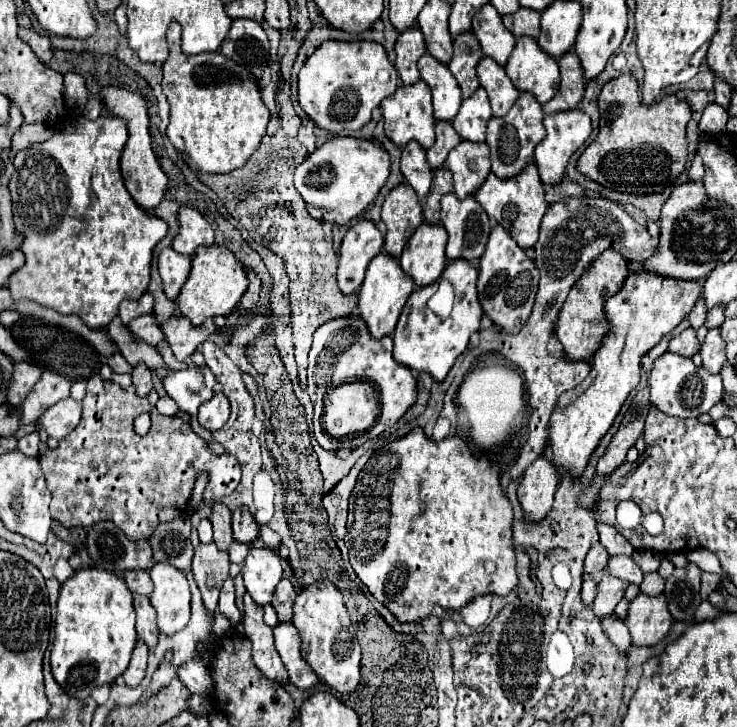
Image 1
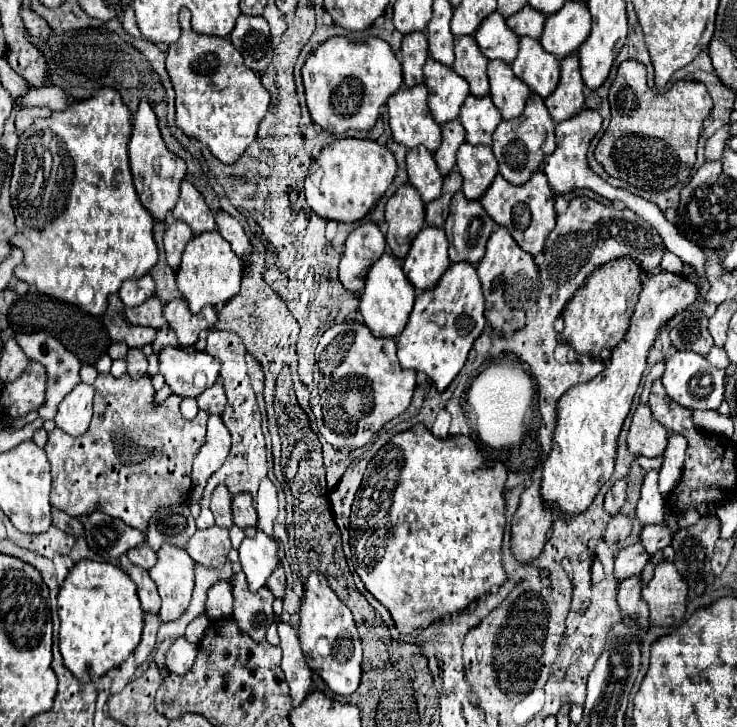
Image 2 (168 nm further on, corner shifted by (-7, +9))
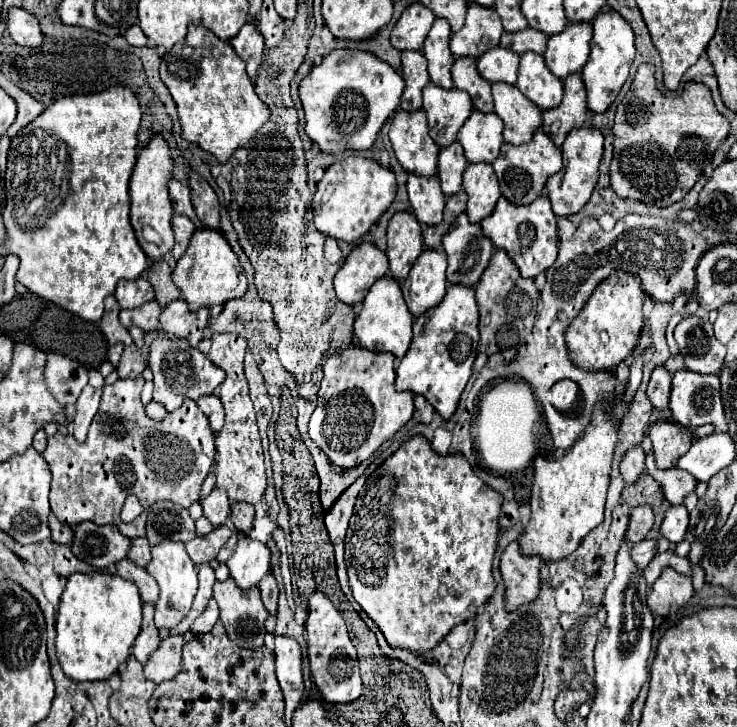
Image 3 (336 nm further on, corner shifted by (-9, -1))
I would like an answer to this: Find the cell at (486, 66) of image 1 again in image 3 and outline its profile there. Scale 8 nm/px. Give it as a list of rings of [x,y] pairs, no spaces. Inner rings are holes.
[[[492,84],[494,112],[504,122],[504,140],[508,144],[526,144],[532,140],[534,132],[542,126],[542,112],[536,108],[516,86],[512,84]]]

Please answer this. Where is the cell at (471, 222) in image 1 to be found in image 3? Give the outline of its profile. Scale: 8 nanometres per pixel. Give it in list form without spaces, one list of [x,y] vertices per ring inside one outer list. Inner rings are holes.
[[[460,214],[448,234],[442,238],[448,256],[448,282],[474,286],[492,258],[492,242],[482,236],[480,224],[470,224],[466,214]]]

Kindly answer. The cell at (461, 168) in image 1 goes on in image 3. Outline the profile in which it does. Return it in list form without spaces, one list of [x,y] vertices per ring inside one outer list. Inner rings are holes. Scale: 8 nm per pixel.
[[[468,164],[464,172],[464,186],[468,194],[468,218],[472,224],[488,218],[500,198],[498,178],[492,164]]]

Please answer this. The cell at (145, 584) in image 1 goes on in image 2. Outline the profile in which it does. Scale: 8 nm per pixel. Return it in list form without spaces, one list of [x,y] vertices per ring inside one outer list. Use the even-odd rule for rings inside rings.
[[[144,544],[142,548],[134,548],[134,552],[130,552],[126,556],[134,566],[140,566],[144,570],[150,570],[156,564],[156,554],[148,544]]]

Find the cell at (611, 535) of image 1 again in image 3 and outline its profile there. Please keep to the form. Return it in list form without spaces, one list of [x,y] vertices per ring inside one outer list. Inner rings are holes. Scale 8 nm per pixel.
[[[640,444],[630,446],[626,450],[626,454],[622,456],[620,474],[622,474],[626,486],[634,484],[638,480],[638,476],[642,474],[642,470],[644,470],[644,458],[646,458],[646,454],[644,454],[644,448]]]

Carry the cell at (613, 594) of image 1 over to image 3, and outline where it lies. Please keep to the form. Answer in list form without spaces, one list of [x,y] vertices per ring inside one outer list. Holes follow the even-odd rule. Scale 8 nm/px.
[[[648,538],[648,540],[640,540],[638,544],[634,544],[632,558],[644,570],[648,566],[648,562],[656,556],[656,552],[658,552],[658,540],[656,538]]]

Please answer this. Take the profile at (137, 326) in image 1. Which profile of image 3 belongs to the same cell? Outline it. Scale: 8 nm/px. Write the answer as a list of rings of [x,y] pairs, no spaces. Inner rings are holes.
[[[150,300],[138,308],[130,308],[130,310],[122,310],[120,312],[120,322],[130,328],[130,326],[138,326],[144,332],[150,330],[158,330],[158,316],[162,312],[162,306],[156,300]]]

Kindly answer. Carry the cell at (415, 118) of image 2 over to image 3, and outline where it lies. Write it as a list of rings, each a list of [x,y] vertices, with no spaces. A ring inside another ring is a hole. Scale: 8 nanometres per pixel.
[[[398,110],[390,128],[390,142],[398,162],[406,172],[428,178],[436,174],[440,148],[432,144],[432,138],[428,134],[428,122],[422,110]]]

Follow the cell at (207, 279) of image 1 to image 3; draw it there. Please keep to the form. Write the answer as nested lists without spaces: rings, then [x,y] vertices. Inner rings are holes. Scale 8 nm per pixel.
[[[196,228],[190,246],[178,258],[178,264],[172,272],[172,280],[182,292],[182,298],[188,302],[190,310],[198,310],[200,306],[216,306],[224,304],[232,298],[240,298],[246,292],[246,276],[240,268],[240,262],[224,236],[212,228]]]

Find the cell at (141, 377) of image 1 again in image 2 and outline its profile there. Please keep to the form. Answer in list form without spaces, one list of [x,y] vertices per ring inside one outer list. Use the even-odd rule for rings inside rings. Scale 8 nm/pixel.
[[[132,348],[132,350],[128,352],[126,362],[128,362],[128,374],[130,374],[134,380],[142,378],[142,376],[146,374],[146,370],[148,370],[148,360],[146,360],[146,356],[144,356],[144,352],[142,352],[140,348]]]

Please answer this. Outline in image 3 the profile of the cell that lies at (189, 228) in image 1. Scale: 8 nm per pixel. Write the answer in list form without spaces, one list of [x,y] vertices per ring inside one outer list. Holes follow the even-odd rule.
[[[170,178],[168,180],[168,192],[170,192],[170,200],[172,200],[174,212],[188,216],[196,224],[196,228],[202,228],[202,222],[196,218],[194,206],[190,202],[190,188],[184,182],[180,182],[176,178]]]

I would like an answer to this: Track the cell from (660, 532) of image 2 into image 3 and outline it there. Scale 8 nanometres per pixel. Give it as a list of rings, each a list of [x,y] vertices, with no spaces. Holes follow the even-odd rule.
[[[672,506],[660,526],[660,534],[666,536],[670,542],[682,542],[688,528],[688,510],[686,506]]]

